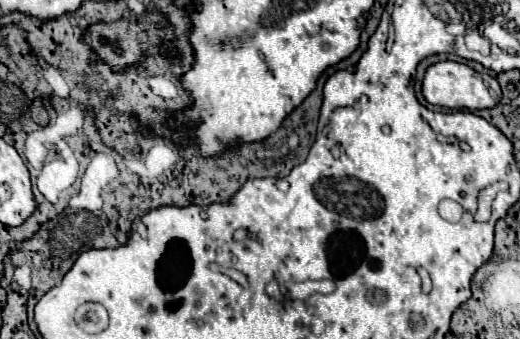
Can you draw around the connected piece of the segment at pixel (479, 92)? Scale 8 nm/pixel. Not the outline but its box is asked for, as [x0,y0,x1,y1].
[423,62,501,110]

